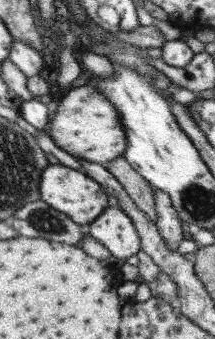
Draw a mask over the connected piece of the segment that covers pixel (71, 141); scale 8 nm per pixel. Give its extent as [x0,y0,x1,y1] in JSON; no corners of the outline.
[47,85,126,165]

